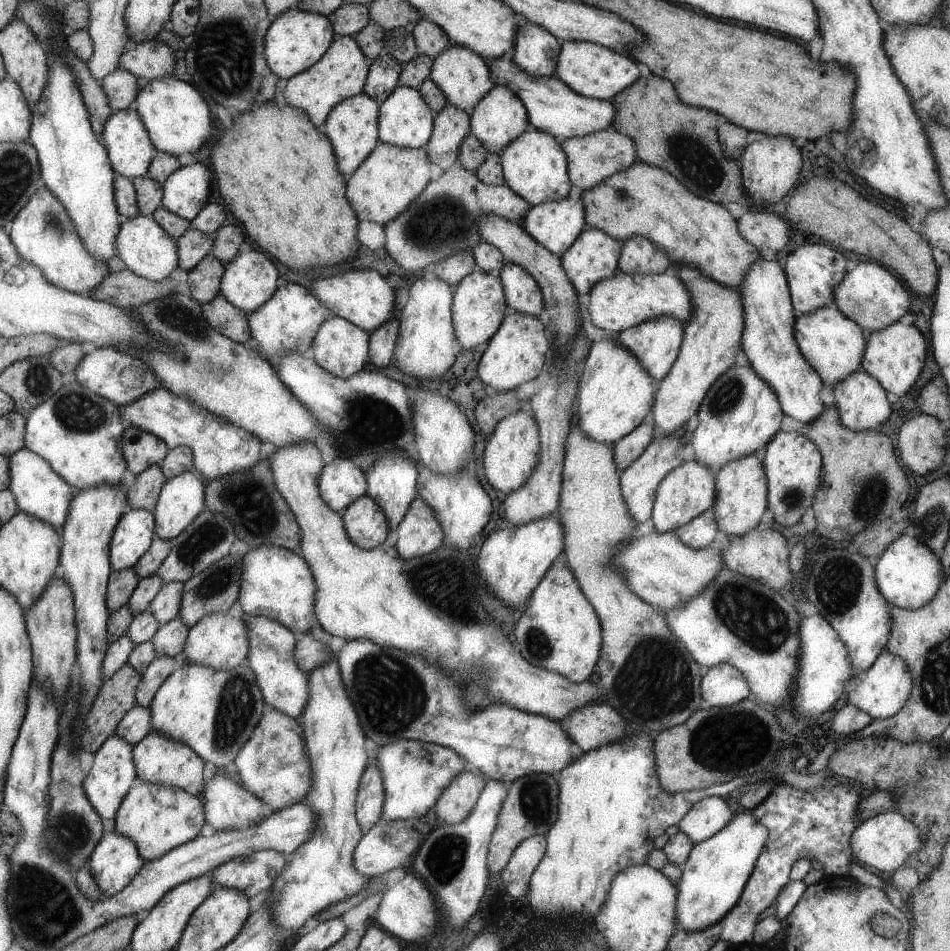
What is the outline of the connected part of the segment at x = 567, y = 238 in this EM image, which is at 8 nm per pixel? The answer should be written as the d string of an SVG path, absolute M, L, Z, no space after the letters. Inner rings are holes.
M570 197L533 206L523 221L527 233L536 242L560 257L575 244L587 226L582 200Z

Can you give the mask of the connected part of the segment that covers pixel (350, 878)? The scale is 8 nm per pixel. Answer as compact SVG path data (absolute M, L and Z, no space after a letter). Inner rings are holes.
M337 656L315 668L308 673L308 676L310 676L310 702L303 714L299 716L299 722L303 726L302 735L307 743L306 751L314 774L311 792L308 793L304 803L308 803L315 810L317 827L310 840L299 846L299 849L288 857L287 868L272 886L273 900L270 904L273 921L281 930L295 934L305 930L324 909L359 893L369 881L368 877L355 869L354 859L356 845L363 840L365 835L360 827L356 810L358 810L358 792L362 787L363 774L371 761L368 752L364 749L367 735L363 730L358 709L347 693Z

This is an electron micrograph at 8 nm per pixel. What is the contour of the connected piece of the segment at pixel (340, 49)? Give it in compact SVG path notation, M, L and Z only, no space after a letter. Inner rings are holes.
M337 35L322 58L310 69L304 69L302 73L289 78L282 92L288 105L307 112L316 128L322 127L326 124L326 116L332 107L363 92L371 64L372 60L363 53L354 36Z

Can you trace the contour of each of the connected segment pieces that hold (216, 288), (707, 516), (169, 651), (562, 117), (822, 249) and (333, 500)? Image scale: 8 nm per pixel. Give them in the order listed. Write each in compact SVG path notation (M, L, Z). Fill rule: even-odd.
M208 253L194 269L189 270L187 284L191 297L200 304L214 300L220 292L220 278L224 273L220 259Z
M708 509L688 522L687 525L677 528L674 532L689 547L696 550L711 547L716 532L718 532L718 520L715 518L715 511Z
M179 617L160 625L150 642L154 645L157 656L179 657L184 648L189 626Z
M504 55L495 59L486 59L489 68L496 74L498 85L511 88L523 101L527 109L530 124L536 130L551 134L557 140L581 137L614 124L616 106L612 101L588 98L573 91L563 80L556 76L535 77L522 70L510 57Z
M805 244L796 247L784 262L784 270L790 283L792 302L795 302L797 315L807 315L820 307L832 306L835 290L846 276L846 258L842 252L826 244Z
M334 458L319 476L319 490L333 511L345 512L355 500L366 496L367 488L366 472L350 458Z

